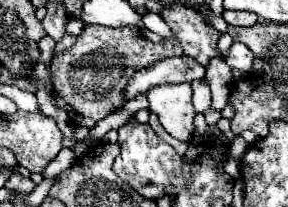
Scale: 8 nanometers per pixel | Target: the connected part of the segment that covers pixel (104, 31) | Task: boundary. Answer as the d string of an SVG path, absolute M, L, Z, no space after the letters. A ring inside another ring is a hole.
M85 24L77 42L51 60L53 100L69 114L71 124L93 128L107 114L125 106L125 84L141 68L167 56L181 56L183 48L177 38L165 38L159 44L147 40L137 26L91 26ZM109 94L109 96L101 96ZM105 98L105 100L103 100Z

